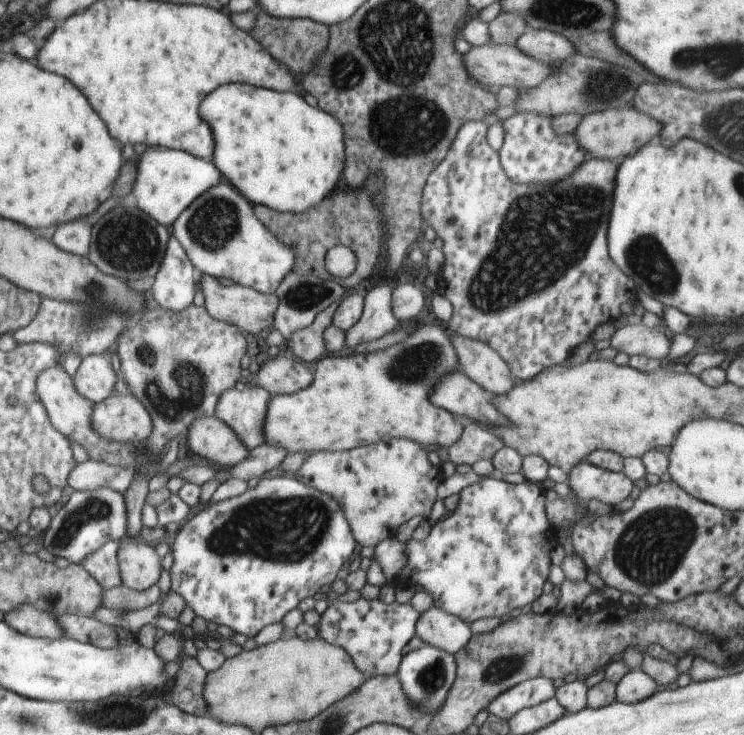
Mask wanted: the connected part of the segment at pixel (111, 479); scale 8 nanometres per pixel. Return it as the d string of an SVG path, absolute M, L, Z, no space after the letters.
M88 459L77 463L68 474L67 485L80 490L98 490L98 488L112 488L124 493L132 482L137 463L128 466L110 465Z

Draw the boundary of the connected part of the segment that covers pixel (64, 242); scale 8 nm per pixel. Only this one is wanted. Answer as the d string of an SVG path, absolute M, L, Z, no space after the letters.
M86 220L62 224L56 228L51 241L64 252L87 256L91 243L90 224Z

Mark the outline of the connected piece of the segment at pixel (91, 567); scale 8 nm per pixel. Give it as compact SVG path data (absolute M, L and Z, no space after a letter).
M119 541L106 542L104 546L100 546L82 560L84 570L90 572L92 578L96 578L102 590L122 585L117 565L118 546Z

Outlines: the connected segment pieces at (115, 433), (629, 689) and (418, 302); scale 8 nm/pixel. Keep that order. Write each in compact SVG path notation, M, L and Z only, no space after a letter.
M112 394L94 404L92 428L98 436L112 442L138 444L150 436L152 418L136 396Z
M640 669L628 672L616 684L616 701L620 704L638 704L658 692L657 682Z
M404 283L393 288L391 296L393 315L399 320L410 320L424 308L424 294L418 286Z

